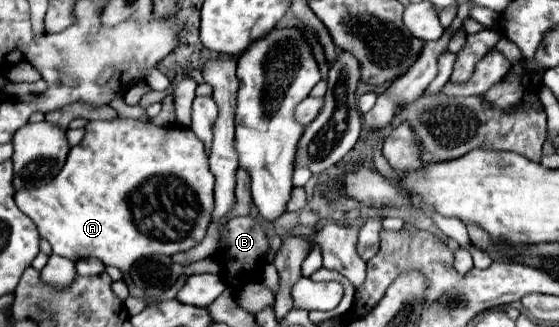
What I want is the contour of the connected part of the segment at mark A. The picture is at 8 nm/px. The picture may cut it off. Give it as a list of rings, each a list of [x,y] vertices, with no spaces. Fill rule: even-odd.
[[[114,119],[90,121],[86,125],[82,143],[70,149],[66,165],[50,181],[50,185],[38,189],[20,189],[16,193],[16,205],[36,223],[40,237],[50,241],[56,255],[70,257],[72,261],[82,257],[96,257],[102,259],[104,265],[117,267],[129,274],[130,267],[138,257],[172,257],[198,245],[212,221],[212,191],[214,175],[208,169],[204,145],[190,127],[158,127],[148,121]],[[136,219],[144,219],[144,233],[140,229],[142,223],[136,223]],[[150,233],[158,233],[158,241],[150,239]]]

